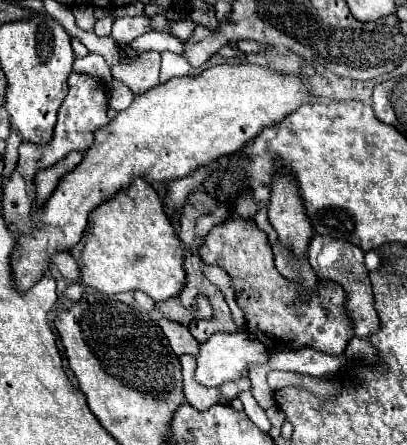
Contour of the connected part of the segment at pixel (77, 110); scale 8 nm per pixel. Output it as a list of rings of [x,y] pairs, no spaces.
[[[71,73],[69,75],[69,93],[67,93],[65,101],[59,107],[53,139],[47,145],[21,143],[21,147],[19,147],[19,163],[17,163],[19,175],[25,181],[33,181],[35,173],[39,169],[53,167],[67,153],[71,153],[71,151],[85,153],[93,145],[93,131],[97,127],[103,127],[103,125],[109,123],[107,109],[109,109],[109,103],[107,103],[107,93],[105,93],[103,83],[99,83],[97,79],[93,79],[89,75],[83,75],[83,73]]]

